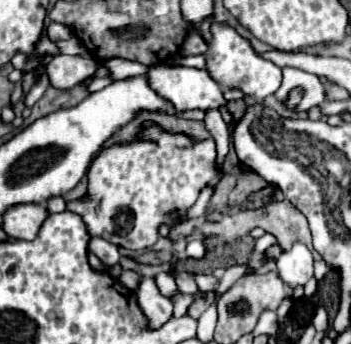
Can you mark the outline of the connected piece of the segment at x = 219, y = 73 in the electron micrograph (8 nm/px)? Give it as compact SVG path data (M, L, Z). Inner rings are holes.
M213 21L209 33L211 33L211 39L207 41L207 51L205 51L205 71L223 91L239 89L243 95L253 95L263 101L267 95L273 95L279 89L281 69L273 61L263 59L251 47L251 43L245 37L241 37L231 25Z

